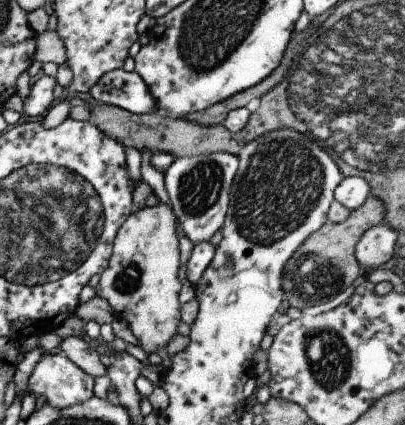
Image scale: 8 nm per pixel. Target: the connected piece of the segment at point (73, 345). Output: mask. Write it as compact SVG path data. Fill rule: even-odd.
M74 336L67 337L61 341L60 349L69 360L73 361L73 364L92 377L106 374L106 367L101 363L97 351L83 339Z

